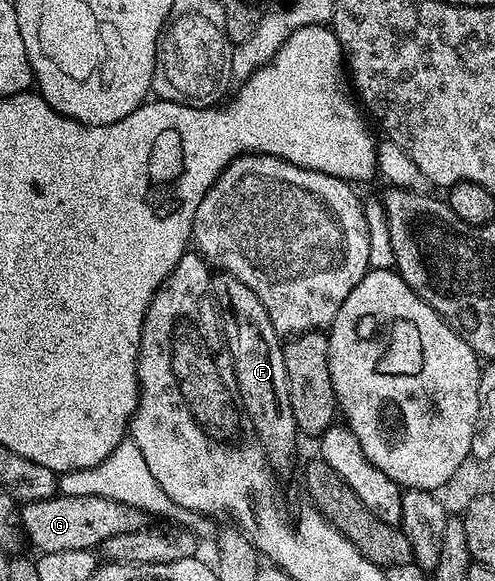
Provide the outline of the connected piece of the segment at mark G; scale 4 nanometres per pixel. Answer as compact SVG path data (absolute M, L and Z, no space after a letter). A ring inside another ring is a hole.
M57 493L44 500L26 502L19 511L19 522L37 551L60 552L61 549L98 548L117 533L129 533L145 526L144 512L125 505L121 501L109 501L105 497L77 497Z

